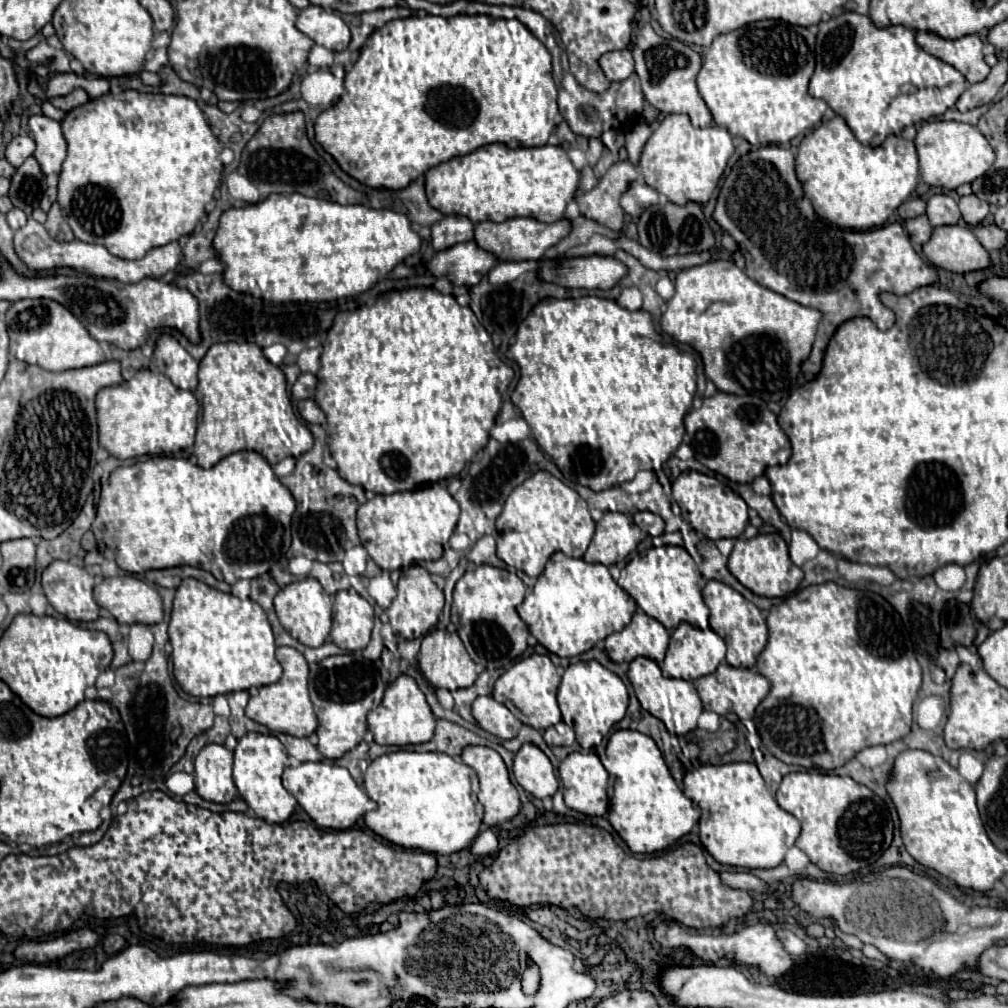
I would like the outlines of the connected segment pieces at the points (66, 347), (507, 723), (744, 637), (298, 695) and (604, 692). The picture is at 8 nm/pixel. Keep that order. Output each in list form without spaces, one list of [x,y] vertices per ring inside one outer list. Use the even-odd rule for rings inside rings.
[[[47,298],[19,300],[9,306],[5,320],[11,338],[9,354],[17,360],[37,364],[53,372],[95,366],[107,360],[101,344],[95,338],[91,338],[89,330],[85,330],[79,318],[69,310],[65,310],[65,306],[61,306],[59,302]]]
[[[481,696],[477,702],[473,702],[473,718],[485,732],[503,740],[515,738],[521,728],[521,722],[491,696]]]
[[[717,580],[707,582],[707,586],[703,588],[703,600],[711,610],[711,616],[709,616],[711,628],[717,634],[721,634],[721,638],[725,638],[727,662],[737,668],[753,668],[757,662],[757,656],[767,644],[767,624],[761,610],[753,602],[745,600],[737,590]]]
[[[291,646],[277,648],[275,656],[283,666],[281,680],[275,682],[275,684],[269,684],[269,686],[261,686],[259,694],[249,700],[249,704],[245,708],[245,714],[251,720],[267,726],[273,732],[283,732],[283,734],[293,734],[297,738],[307,738],[319,726],[315,710],[313,710],[313,704],[311,704],[309,694],[307,694],[307,676],[309,676],[307,662],[303,658],[303,654],[297,652]]]
[[[579,660],[565,668],[565,674],[557,690],[557,702],[563,720],[569,722],[571,718],[571,726],[577,734],[577,742],[583,748],[593,748],[599,746],[601,740],[609,734],[611,726],[625,716],[629,694],[623,680],[611,670],[607,670],[605,666],[601,666],[597,660]]]

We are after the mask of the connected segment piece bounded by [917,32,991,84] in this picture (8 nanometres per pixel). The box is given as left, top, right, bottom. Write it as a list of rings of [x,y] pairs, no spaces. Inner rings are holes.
[[[921,32],[917,34],[917,42],[925,52],[957,68],[969,84],[983,82],[989,76],[991,66],[985,62],[983,42],[977,34],[963,36],[959,40],[945,40],[935,34]]]

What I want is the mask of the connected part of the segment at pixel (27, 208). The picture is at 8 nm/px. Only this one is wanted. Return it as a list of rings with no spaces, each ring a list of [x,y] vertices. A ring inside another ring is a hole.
[[[31,156],[13,174],[9,198],[15,208],[23,210],[25,214],[31,214],[35,208],[39,208],[39,200],[45,188],[47,188],[45,174],[41,172],[37,160]]]

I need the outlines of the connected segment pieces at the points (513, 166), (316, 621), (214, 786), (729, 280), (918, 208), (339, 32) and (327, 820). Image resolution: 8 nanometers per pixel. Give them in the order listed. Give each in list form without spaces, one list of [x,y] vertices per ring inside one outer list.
[[[487,144],[477,150],[473,150],[467,156],[453,158],[449,162],[443,162],[435,168],[431,168],[425,174],[427,182],[427,198],[429,204],[439,210],[441,214],[461,214],[467,216],[473,224],[477,222],[505,222],[509,218],[525,216],[535,218],[539,222],[559,222],[563,218],[565,206],[575,198],[577,186],[579,186],[579,170],[571,164],[567,152],[561,146],[539,146],[539,148],[507,148],[505,144]]]
[[[305,578],[299,582],[291,582],[289,586],[281,588],[275,596],[275,612],[283,628],[297,638],[301,644],[317,648],[321,646],[331,632],[331,596],[323,590],[323,586],[315,578]]]
[[[209,744],[203,746],[201,752],[195,758],[195,790],[203,800],[209,802],[217,802],[217,804],[229,804],[233,800],[233,796],[237,794],[237,788],[233,784],[233,761],[234,750],[228,750],[221,744]]]
[[[711,260],[701,266],[685,268],[677,274],[675,296],[667,302],[661,328],[671,338],[691,344],[701,354],[705,374],[717,386],[717,390],[737,396],[753,394],[765,402],[781,402],[797,388],[799,368],[809,358],[819,320],[819,310],[801,306],[769,288],[759,286],[747,278],[743,270],[739,270],[733,262]]]
[[[921,198],[907,200],[903,206],[899,206],[899,214],[901,214],[903,220],[911,220],[911,218],[923,216],[925,214],[925,202]]]
[[[307,6],[305,10],[301,10],[297,28],[315,44],[321,44],[333,52],[347,50],[351,42],[351,32],[343,18],[339,14],[327,12],[321,6]]]
[[[303,762],[297,768],[287,768],[283,772],[283,786],[297,798],[299,806],[311,816],[311,820],[321,828],[347,830],[365,812],[375,810],[377,804],[355,784],[347,768],[325,762]]]

